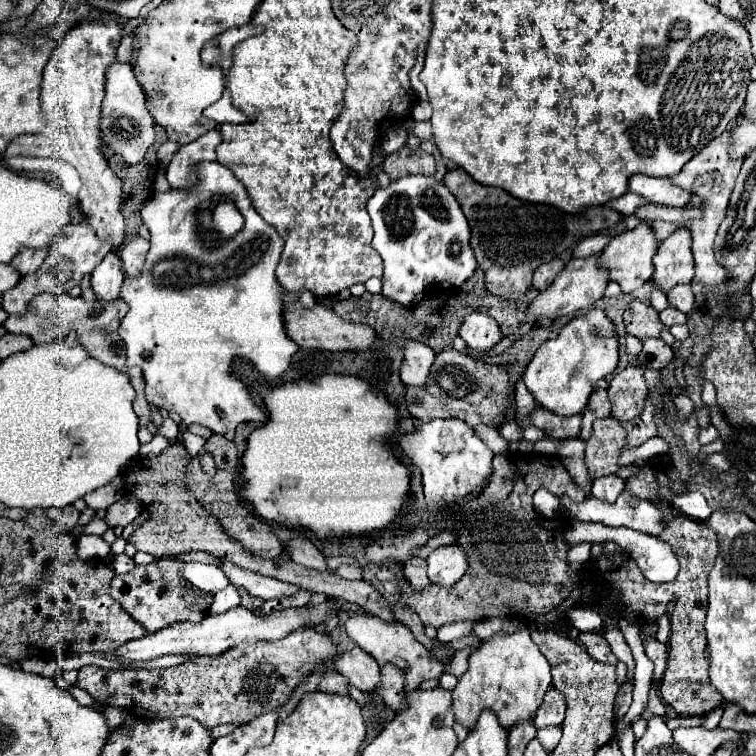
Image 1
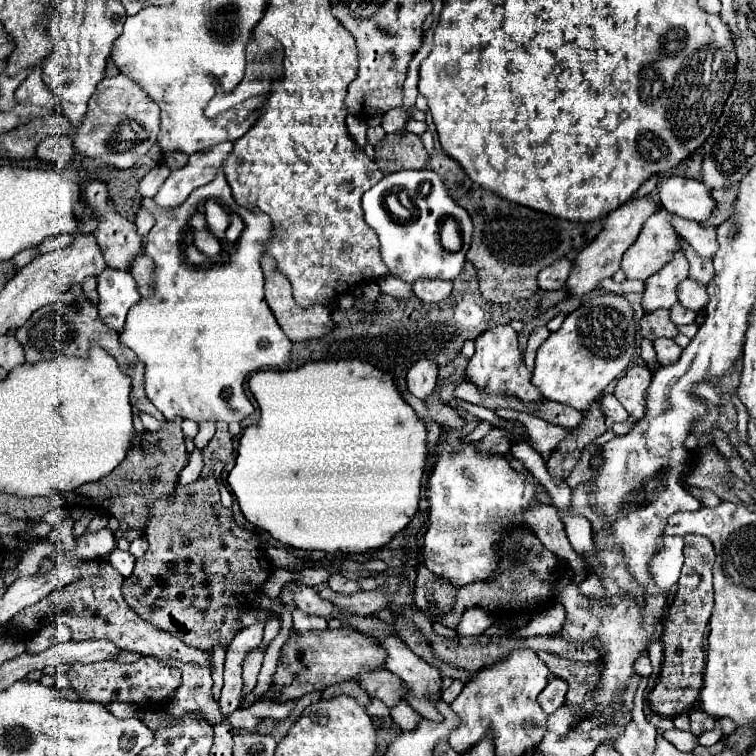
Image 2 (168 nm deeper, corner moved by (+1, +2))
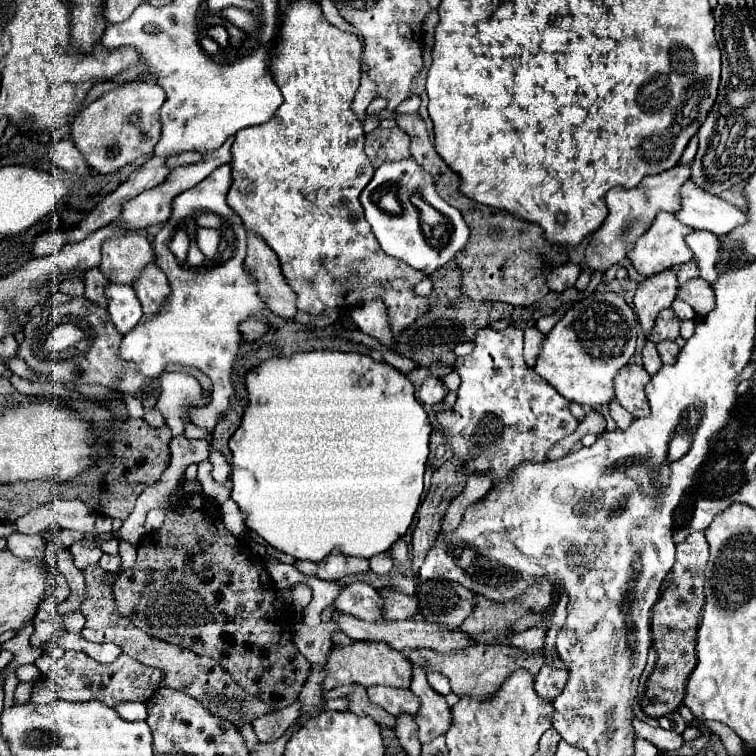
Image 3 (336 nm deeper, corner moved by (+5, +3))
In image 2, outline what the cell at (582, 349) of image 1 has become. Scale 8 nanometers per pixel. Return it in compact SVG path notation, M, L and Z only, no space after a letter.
M614 293L586 297L582 305L564 319L562 327L550 333L538 347L532 383L550 401L570 405L578 411L590 409L606 387L630 365L636 351L636 329L638 321L626 297Z

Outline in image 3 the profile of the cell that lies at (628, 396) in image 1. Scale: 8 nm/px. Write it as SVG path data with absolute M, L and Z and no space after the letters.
M628 364L626 368L622 368L622 372L618 372L618 376L614 378L614 392L616 392L616 400L634 416L646 416L650 414L650 406L648 406L648 398L644 394L644 384L650 380L650 374L638 366L638 364Z

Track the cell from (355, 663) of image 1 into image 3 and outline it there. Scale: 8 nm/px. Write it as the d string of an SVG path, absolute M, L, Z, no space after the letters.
M370 686L368 690L368 698L370 702L382 706L388 714L398 716L402 712L410 712L416 714L416 710L420 708L418 704L418 696L414 696L414 692L410 692L408 688L390 688L390 686Z

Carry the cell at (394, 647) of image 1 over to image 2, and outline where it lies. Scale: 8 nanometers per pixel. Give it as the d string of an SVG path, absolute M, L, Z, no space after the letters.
M398 637L384 639L382 647L388 651L386 669L408 685L406 703L410 703L424 719L442 721L442 713L438 713L434 705L434 701L438 701L442 695L440 671L410 653L410 649Z

